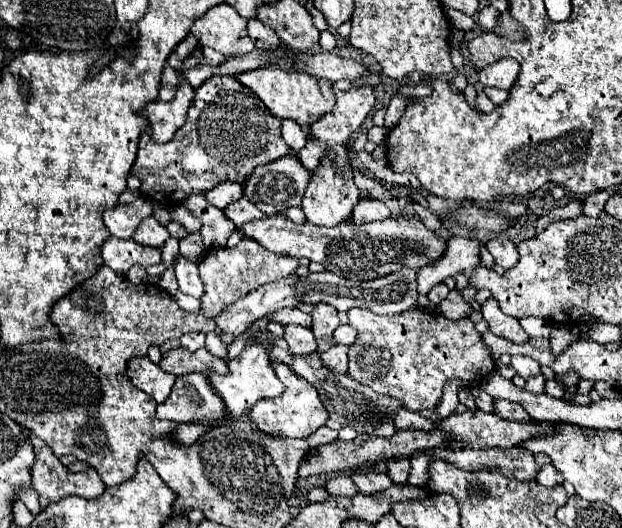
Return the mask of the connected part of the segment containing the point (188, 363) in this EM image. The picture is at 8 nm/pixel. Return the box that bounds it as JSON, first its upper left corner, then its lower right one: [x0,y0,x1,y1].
[158,348,230,376]

